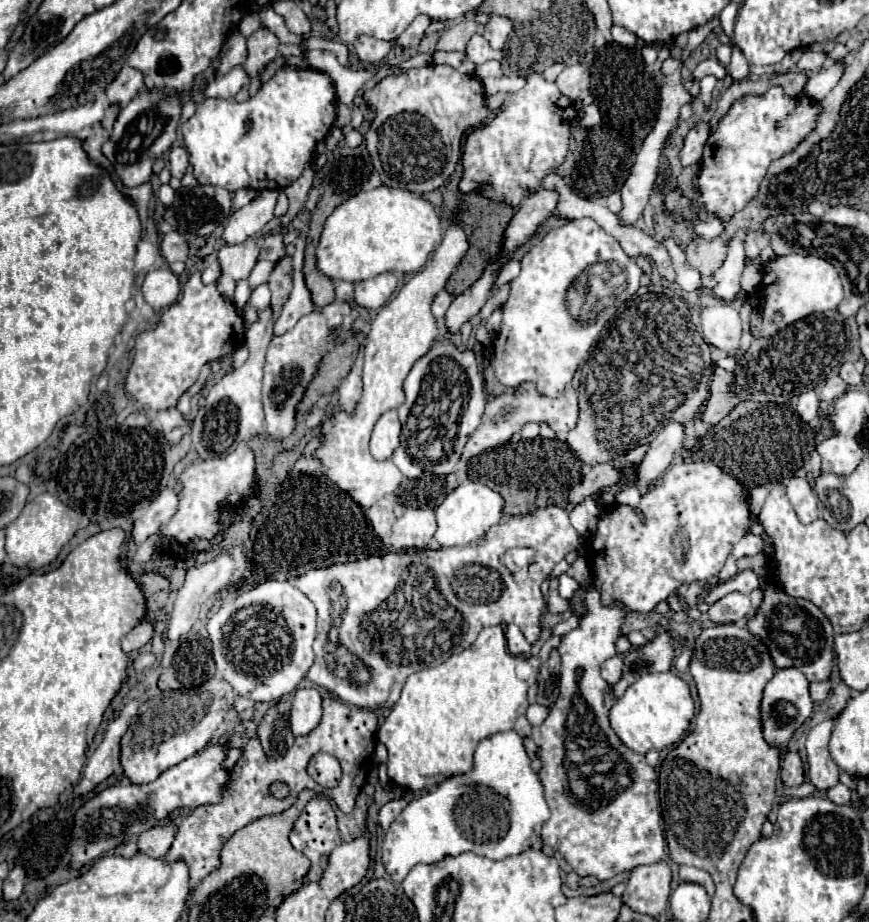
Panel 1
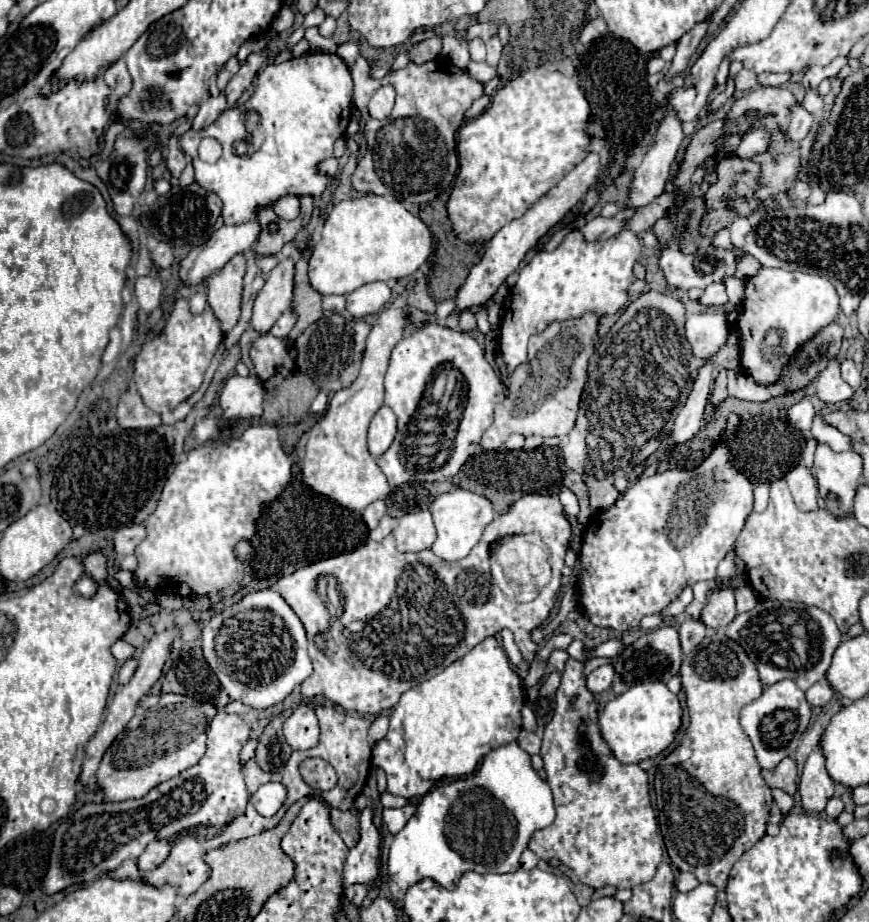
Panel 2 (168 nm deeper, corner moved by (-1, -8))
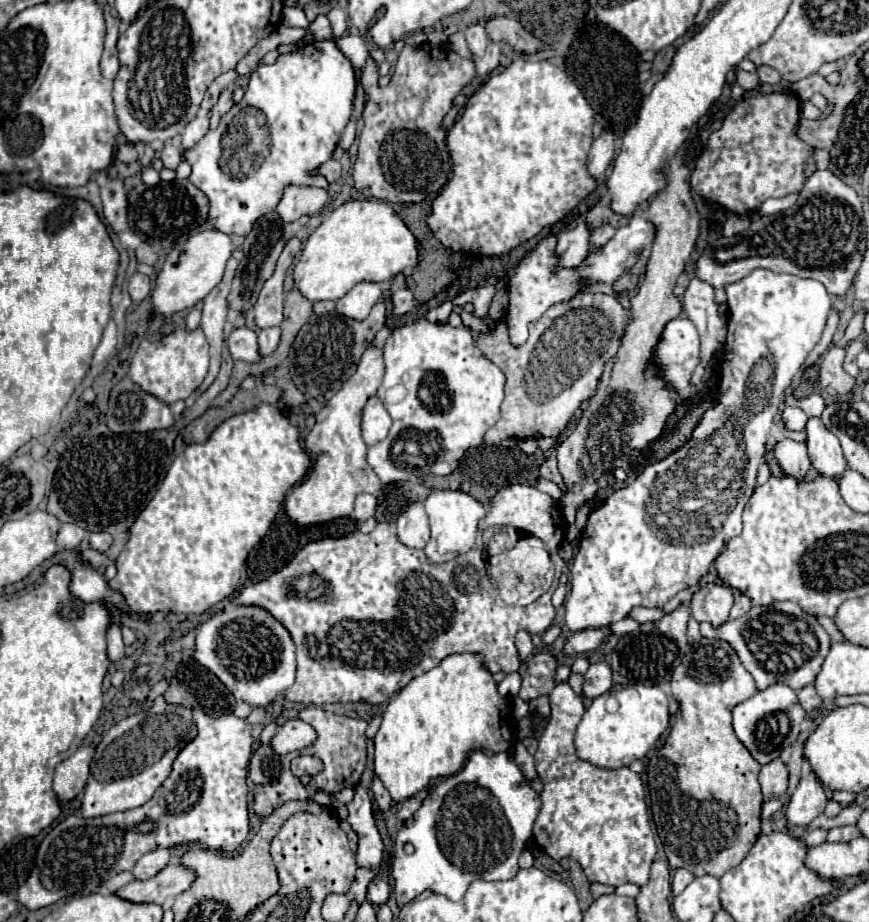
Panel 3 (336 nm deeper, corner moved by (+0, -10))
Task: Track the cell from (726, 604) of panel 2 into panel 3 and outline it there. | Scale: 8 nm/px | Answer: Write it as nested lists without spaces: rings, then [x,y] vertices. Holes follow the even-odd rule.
[[[706,582],[694,592],[690,600],[690,610],[698,622],[710,622],[714,628],[718,628],[728,620],[732,602],[732,588],[716,582]]]

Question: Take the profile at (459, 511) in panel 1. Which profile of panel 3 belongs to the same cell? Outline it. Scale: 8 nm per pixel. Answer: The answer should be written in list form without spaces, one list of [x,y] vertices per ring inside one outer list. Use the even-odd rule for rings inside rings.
[[[432,490],[430,496],[424,500],[424,506],[426,506],[426,514],[430,518],[430,532],[432,532],[424,552],[432,562],[436,562],[436,564],[448,562],[448,560],[468,552],[474,546],[478,522],[486,514],[484,506],[478,500],[474,500],[470,494],[464,494],[460,490],[458,492],[454,492],[454,490]]]

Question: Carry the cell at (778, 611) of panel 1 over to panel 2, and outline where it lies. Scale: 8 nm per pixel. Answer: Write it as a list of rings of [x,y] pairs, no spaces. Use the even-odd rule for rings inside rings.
[[[761,600],[751,612],[739,614],[729,624],[727,636],[739,642],[757,664],[763,684],[769,686],[783,678],[793,678],[801,690],[825,678],[833,652],[841,644],[841,632],[827,612],[815,606],[775,600]]]

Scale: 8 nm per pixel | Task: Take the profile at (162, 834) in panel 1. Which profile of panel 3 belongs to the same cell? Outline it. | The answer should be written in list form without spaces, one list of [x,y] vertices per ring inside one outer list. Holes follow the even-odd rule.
[[[158,848],[146,856],[142,856],[134,870],[132,870],[132,876],[136,880],[148,880],[148,878],[154,878],[162,868],[166,868],[166,864],[170,862],[170,852],[166,848]]]

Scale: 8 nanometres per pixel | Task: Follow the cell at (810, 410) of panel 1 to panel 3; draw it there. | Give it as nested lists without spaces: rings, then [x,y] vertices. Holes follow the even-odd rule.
[[[786,406],[782,412],[782,422],[784,428],[788,430],[804,430],[808,416],[798,408],[798,406]]]

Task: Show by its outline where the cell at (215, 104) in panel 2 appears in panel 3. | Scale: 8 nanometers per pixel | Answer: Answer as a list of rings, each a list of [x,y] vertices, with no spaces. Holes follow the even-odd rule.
[[[208,114],[196,116],[196,118],[186,126],[186,130],[184,130],[184,134],[182,134],[182,148],[184,148],[184,150],[194,148],[194,146],[198,144],[198,140],[208,132],[208,120],[210,120]]]

